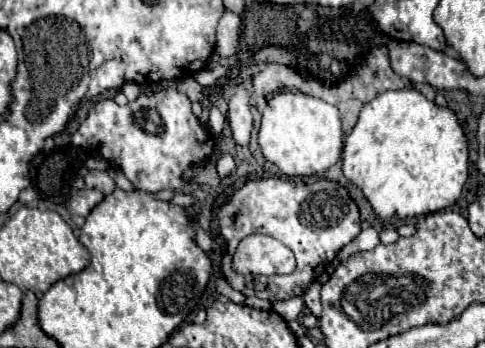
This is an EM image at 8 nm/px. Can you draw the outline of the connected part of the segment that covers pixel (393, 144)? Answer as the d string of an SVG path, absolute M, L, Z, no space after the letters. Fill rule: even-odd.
M416 89L386 91L366 103L358 123L344 137L342 151L344 177L364 193L380 219L398 217L404 221L408 217L424 217L442 211L460 199L468 179L468 145L456 115L450 109L436 107Z

